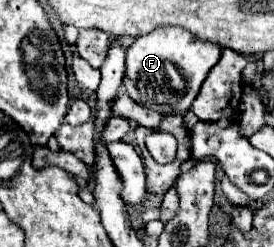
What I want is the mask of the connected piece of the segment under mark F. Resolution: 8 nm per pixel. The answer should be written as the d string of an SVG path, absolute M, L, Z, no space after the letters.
M161 27L155 33L139 37L127 49L127 65L125 65L125 81L123 87L127 95L145 105L149 109L157 109L159 113L185 113L191 109L199 87L211 67L221 57L221 47L211 41L201 41L191 33L185 33L181 27Z

